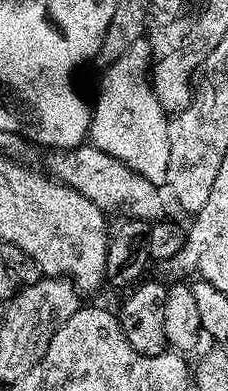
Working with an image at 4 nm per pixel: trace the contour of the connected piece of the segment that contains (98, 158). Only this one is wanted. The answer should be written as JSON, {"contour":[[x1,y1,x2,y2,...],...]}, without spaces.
{"contour":[[82,145,72,149,57,149,49,159,48,174,61,183,66,183,75,193,83,193,99,210,125,210,126,216,146,221,157,221,161,215,161,191,151,181,144,179,132,166,101,152,92,145]]}

